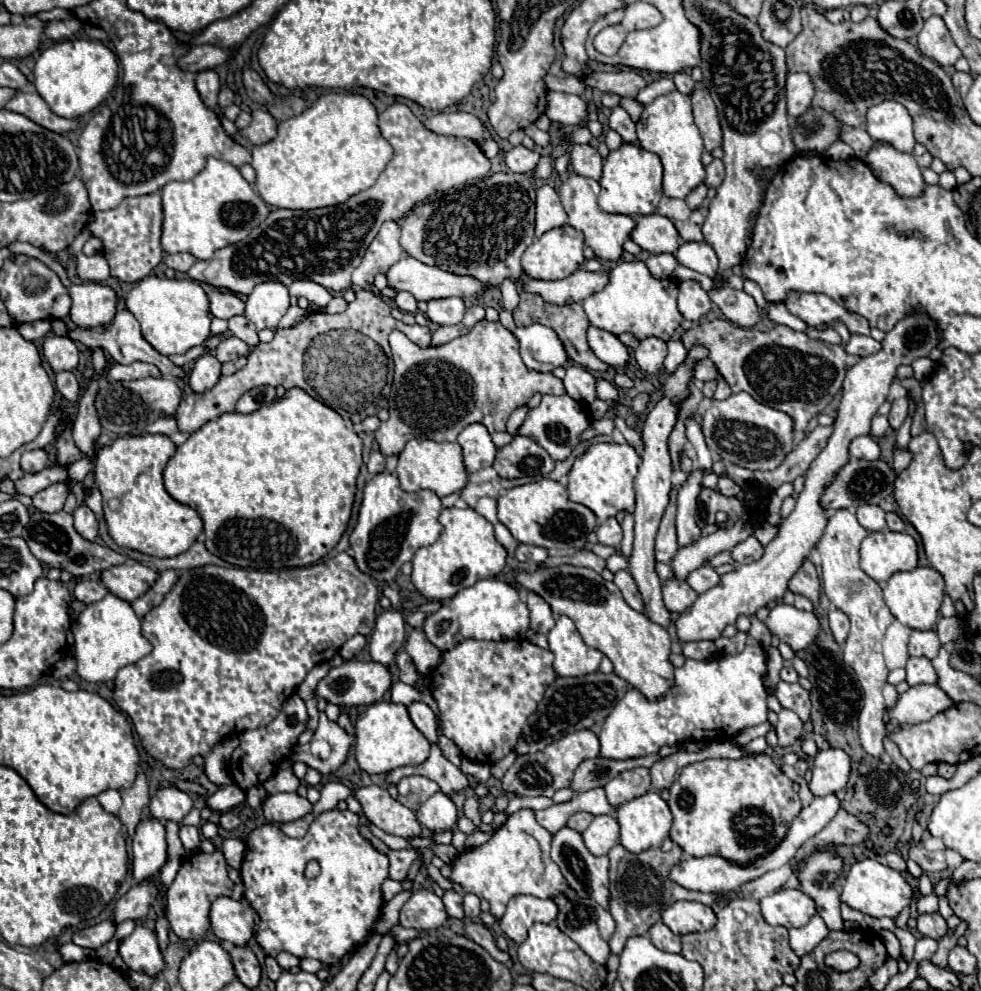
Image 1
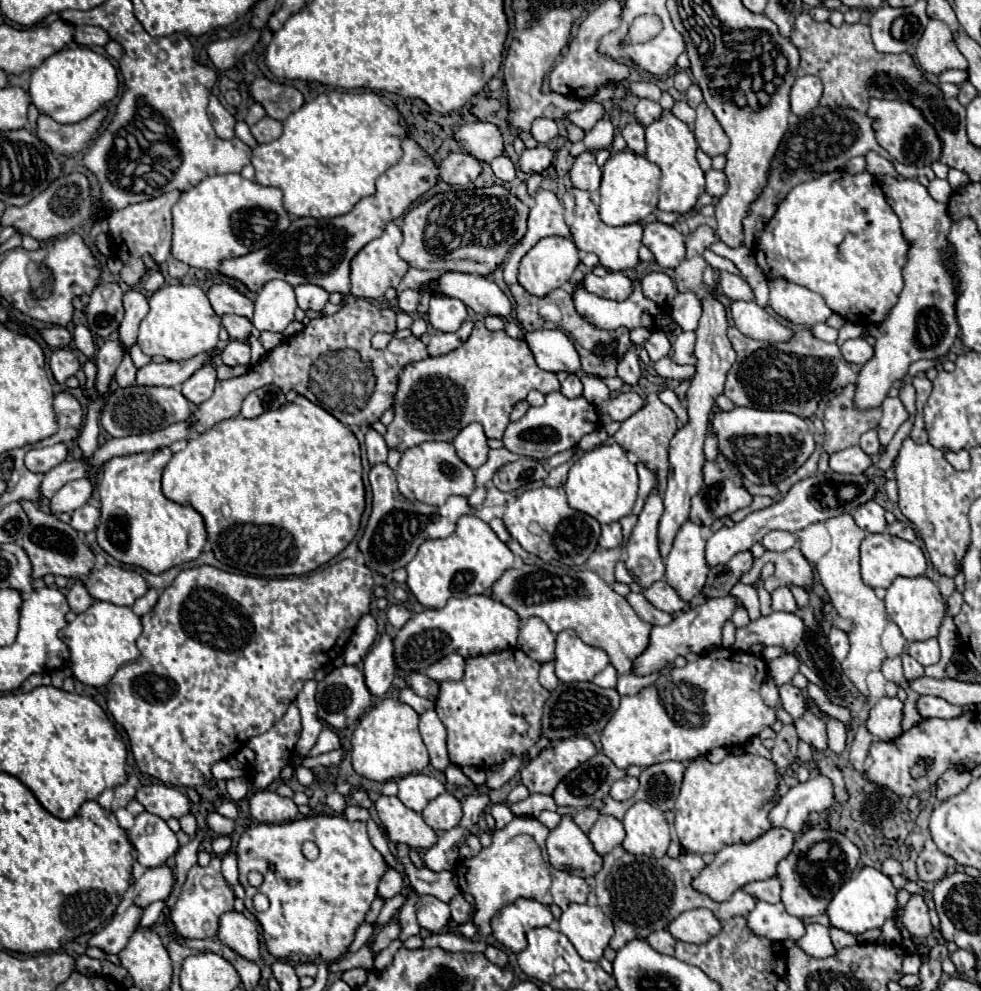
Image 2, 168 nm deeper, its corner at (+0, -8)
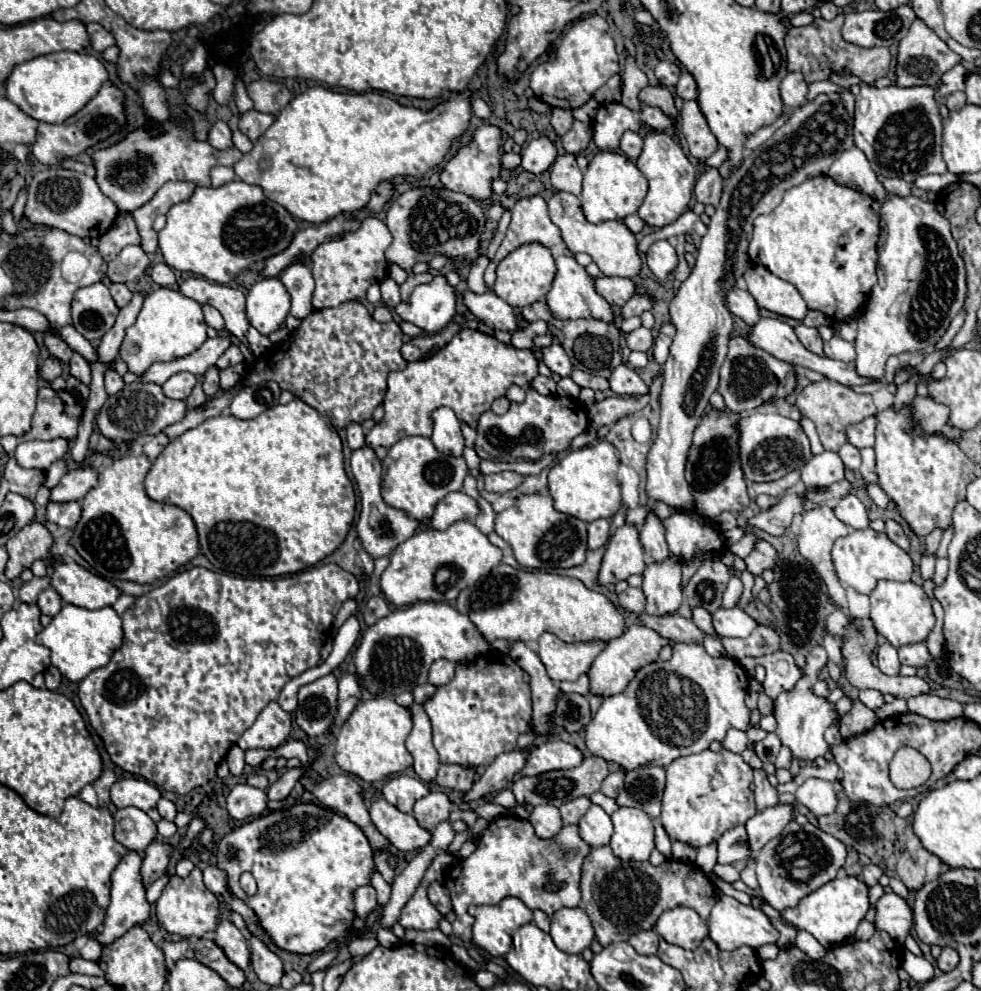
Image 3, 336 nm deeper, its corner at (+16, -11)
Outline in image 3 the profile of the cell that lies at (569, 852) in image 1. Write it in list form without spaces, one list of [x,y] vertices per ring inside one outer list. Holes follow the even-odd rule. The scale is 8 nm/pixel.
[[[552,804],[534,806],[534,810],[528,816],[528,822],[534,826],[534,830],[540,838],[554,838],[562,828],[560,812]]]

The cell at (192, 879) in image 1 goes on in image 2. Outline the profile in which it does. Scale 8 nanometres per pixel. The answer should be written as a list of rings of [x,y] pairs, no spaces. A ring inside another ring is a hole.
[[[212,857],[210,865],[206,867],[194,865],[188,871],[188,879],[182,885],[176,905],[172,907],[172,923],[178,935],[186,939],[212,939],[216,937],[218,931],[218,917],[230,911],[232,905],[234,905],[234,891],[220,873],[220,857]]]

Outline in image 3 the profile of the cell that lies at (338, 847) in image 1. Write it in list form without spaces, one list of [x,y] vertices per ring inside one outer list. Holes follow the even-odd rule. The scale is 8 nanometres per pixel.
[[[304,802],[292,804],[284,810],[262,814],[252,822],[246,822],[240,828],[232,830],[218,842],[216,858],[218,866],[228,872],[230,890],[256,912],[256,916],[260,918],[260,926],[268,932],[274,944],[282,950],[296,954],[320,952],[328,944],[350,932],[354,912],[354,890],[360,888],[362,884],[370,884],[370,878],[374,874],[372,846],[362,828],[330,808]],[[272,842],[292,842],[292,844],[272,850]],[[228,848],[234,848],[232,858],[228,856]],[[246,870],[252,872],[258,884],[254,896],[248,896],[238,882],[240,874]]]

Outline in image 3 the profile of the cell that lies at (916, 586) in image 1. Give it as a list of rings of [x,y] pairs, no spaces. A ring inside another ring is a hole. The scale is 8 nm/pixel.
[[[880,580],[878,586],[870,594],[872,610],[870,618],[878,630],[894,648],[914,644],[914,642],[924,642],[930,630],[934,628],[934,612],[932,612],[932,602],[926,596],[924,588],[914,584],[914,582],[890,582],[890,580]]]

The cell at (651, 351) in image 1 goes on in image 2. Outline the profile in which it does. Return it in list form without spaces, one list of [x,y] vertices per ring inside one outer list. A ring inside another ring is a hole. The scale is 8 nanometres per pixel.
[[[652,331],[650,339],[644,343],[644,349],[650,355],[650,361],[658,361],[670,353],[670,339],[662,331]]]

